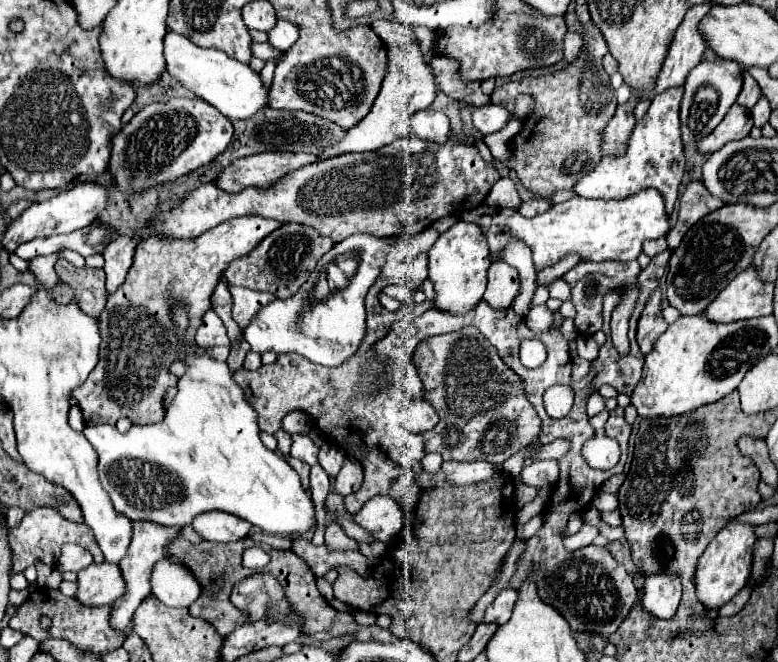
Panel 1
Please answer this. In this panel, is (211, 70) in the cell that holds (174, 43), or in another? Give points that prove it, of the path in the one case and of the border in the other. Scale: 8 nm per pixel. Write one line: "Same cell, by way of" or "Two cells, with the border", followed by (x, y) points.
Same cell, by way of (192, 62)

